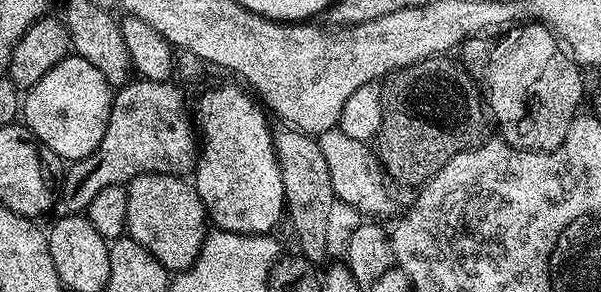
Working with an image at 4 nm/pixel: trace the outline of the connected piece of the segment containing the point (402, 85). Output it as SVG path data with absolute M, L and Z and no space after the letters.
M432 57L408 67L399 67L382 80L381 86L381 129L377 139L377 159L382 170L405 187L422 187L439 172L445 161L452 159L459 151L480 147L488 138L489 115L485 110L480 84L478 87L474 77L465 68L458 67L451 57Z

